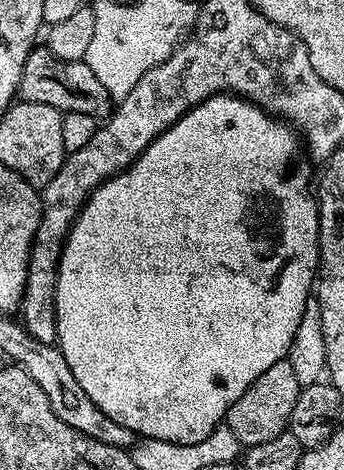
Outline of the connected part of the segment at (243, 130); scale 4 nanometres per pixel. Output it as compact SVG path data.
M212 94L163 131L127 169L95 187L65 238L55 288L56 345L61 347L63 360L67 360L83 392L95 400L95 408L103 408L115 424L131 428L131 432L142 439L199 444L199 440L207 440L207 436L224 423L231 404L255 384L262 372L267 372L271 364L288 359L295 332L299 332L299 320L303 320L303 312L314 293L317 264L321 260L318 199L311 182L309 186L309 165L311 159L306 147L288 122L268 114L248 98L239 98L236 94Z

